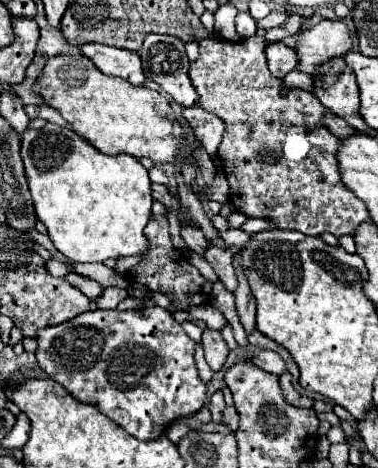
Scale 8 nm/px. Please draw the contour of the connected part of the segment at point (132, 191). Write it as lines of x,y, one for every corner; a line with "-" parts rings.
46,123
42,129
26,129
22,133
20,153
24,161
24,175
28,177
34,213
46,225
48,237
66,259
72,263
102,263
108,257
118,259
148,251
144,227
150,221
152,193
148,171
138,159
126,153
104,155
72,129
64,129
54,123

